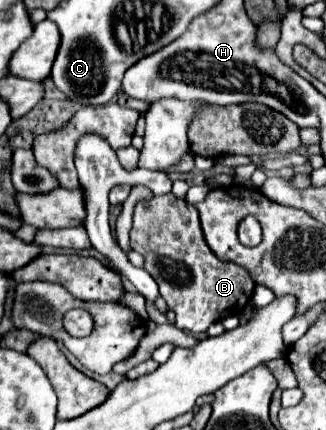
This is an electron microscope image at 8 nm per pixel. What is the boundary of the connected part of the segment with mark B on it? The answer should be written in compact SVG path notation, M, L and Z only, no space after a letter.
M171 192L163 196L153 196L151 200L139 202L135 206L133 214L133 228L131 228L131 248L139 252L145 260L143 268L153 276L153 280L159 284L159 294L165 298L167 306L175 310L175 326L189 334L203 334L213 322L221 322L227 316L237 316L243 312L243 308L249 304L253 296L253 280L249 278L249 272L245 268L233 264L233 262L221 262L205 244L205 238L201 234L199 214L197 210L187 204L185 200L175 198Z

